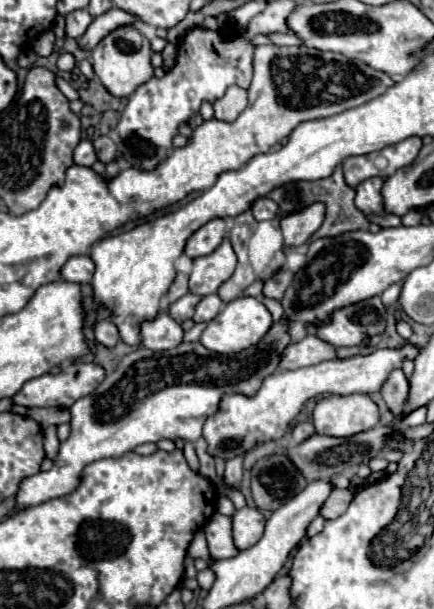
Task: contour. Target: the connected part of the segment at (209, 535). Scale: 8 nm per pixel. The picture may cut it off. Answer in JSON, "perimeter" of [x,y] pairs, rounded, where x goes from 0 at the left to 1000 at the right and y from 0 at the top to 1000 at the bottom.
{"perimeter":[[[495,841],[472,864],[472,883],[477,883],[482,910],[495,920],[537,916],[551,906],[537,893],[537,883],[532,883],[532,851],[528,847]]]}

